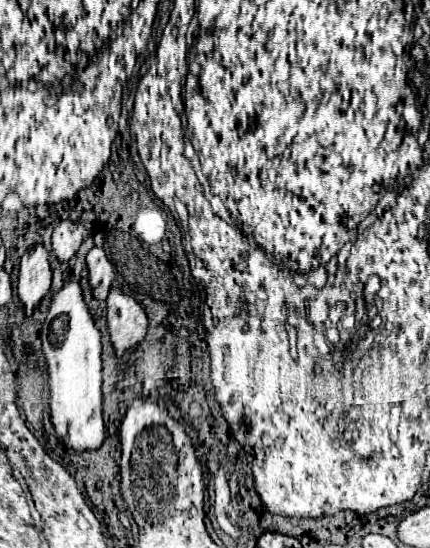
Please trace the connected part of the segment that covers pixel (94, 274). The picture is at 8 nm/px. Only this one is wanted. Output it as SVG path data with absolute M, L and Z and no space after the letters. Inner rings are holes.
M94 246L86 256L86 266L88 266L88 282L92 286L94 298L106 300L110 284L114 280L114 268L112 268L110 260L106 258L104 250Z

